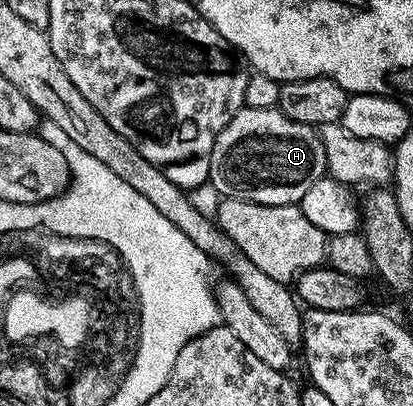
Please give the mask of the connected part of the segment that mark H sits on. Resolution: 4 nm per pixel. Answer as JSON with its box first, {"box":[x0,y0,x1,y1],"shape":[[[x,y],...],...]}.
{"box":[209,106,326,206],"shape":[[[243,106],[236,116],[216,136],[216,144],[209,156],[209,185],[215,186],[222,198],[247,198],[249,202],[272,204],[273,206],[292,206],[301,203],[304,192],[316,184],[326,174],[326,157],[324,144],[320,144],[320,136],[315,127],[308,124],[296,124],[296,120],[288,120],[282,111],[275,108],[248,108]]]}

